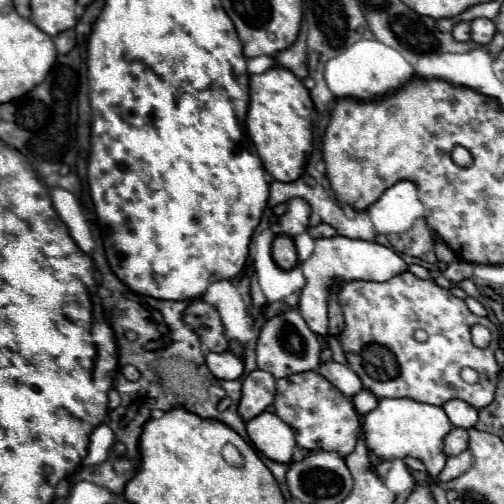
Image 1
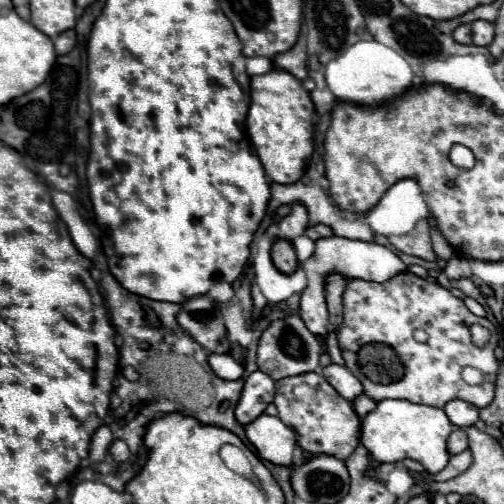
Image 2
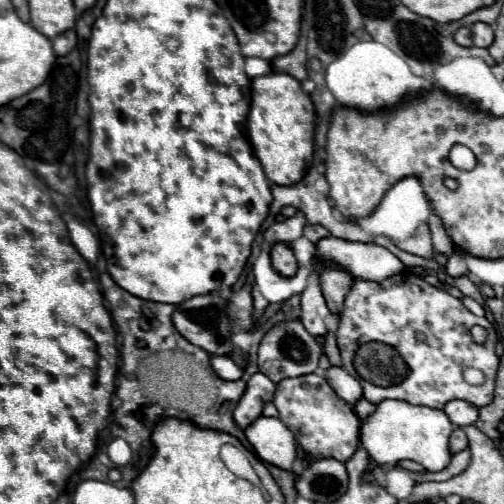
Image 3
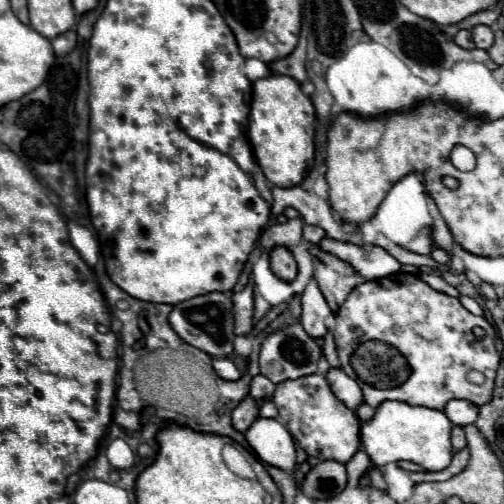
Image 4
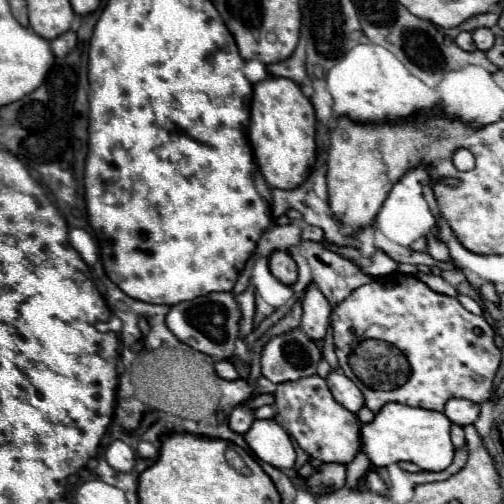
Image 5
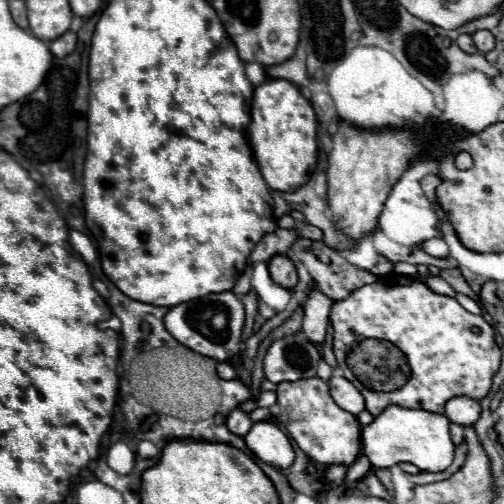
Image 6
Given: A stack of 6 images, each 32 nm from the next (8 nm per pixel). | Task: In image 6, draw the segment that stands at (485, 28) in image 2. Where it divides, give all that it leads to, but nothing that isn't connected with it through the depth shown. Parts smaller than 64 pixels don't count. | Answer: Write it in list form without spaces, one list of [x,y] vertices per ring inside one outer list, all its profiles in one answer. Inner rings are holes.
[[[478,30],[472,34],[472,40],[478,48],[480,54],[488,54],[490,50],[494,50],[494,36],[488,30]]]

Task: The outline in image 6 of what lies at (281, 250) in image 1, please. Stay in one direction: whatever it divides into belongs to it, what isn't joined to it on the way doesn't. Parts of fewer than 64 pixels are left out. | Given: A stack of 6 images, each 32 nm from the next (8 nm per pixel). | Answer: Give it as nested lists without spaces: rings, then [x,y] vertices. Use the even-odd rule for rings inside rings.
[[[274,256],[268,262],[268,270],[270,270],[272,280],[276,284],[280,284],[282,288],[286,288],[286,290],[292,290],[298,284],[296,268],[294,268],[294,264],[286,256]]]

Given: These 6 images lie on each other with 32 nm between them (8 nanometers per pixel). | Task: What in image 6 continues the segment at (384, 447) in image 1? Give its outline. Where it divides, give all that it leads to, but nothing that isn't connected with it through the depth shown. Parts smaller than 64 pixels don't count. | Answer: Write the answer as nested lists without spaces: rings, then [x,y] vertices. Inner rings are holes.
[[[388,406],[372,424],[362,428],[362,454],[374,468],[390,468],[400,462],[410,462],[424,472],[442,472],[452,464],[454,442],[448,432],[450,420],[428,410],[410,410],[402,406]]]

